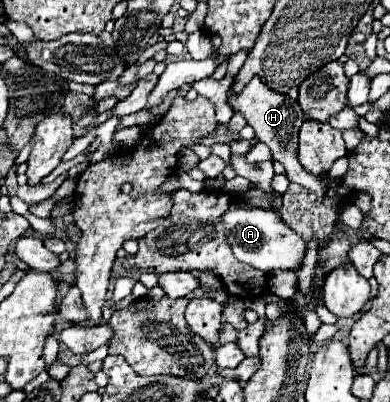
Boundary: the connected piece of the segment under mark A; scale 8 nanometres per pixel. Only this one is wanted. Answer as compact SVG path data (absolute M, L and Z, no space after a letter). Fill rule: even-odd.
M235 198L219 222L223 224L227 244L231 246L231 250L239 262L249 264L265 274L271 270L279 270L279 268L297 270L301 266L307 246L301 240L301 236L297 236L281 220L281 216L277 216L277 212L255 208L255 206L249 206L243 198Z

